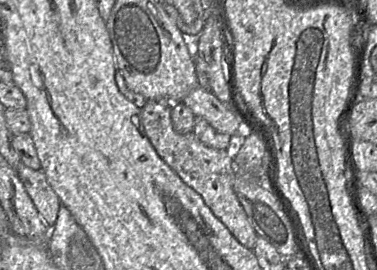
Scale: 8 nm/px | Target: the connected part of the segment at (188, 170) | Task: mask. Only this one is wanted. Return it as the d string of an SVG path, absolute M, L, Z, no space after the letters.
M148 100L141 108L141 116L146 135L160 158L180 177L180 179L204 200L205 204L247 249L253 250L257 233L250 224L234 189L235 166L231 149L217 150L204 145L193 132L177 133L171 122L172 105L166 100Z

